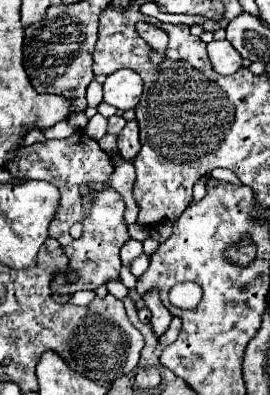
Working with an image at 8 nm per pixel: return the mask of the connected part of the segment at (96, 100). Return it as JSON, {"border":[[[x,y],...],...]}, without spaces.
{"border":[[[92,81],[88,85],[88,93],[86,93],[86,99],[88,99],[88,105],[90,107],[98,107],[102,103],[102,85],[98,81]]]}

